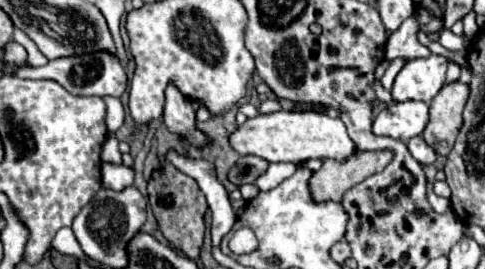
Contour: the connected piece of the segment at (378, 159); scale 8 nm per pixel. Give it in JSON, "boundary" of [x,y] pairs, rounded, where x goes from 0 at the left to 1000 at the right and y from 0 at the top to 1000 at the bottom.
{"boundary":[[[740,565],[740,580],[724,580],[715,610],[699,610],[695,595],[666,595],[666,617],[645,639],[637,669],[641,736],[649,751],[703,751],[703,729],[748,677],[753,662],[786,639],[806,602],[798,565]]]}

